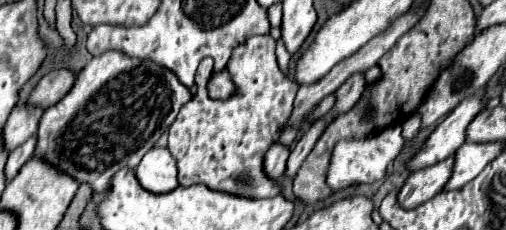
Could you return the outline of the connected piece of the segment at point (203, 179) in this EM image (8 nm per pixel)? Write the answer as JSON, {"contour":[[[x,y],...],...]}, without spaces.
{"contour":[[[266,34],[266,36],[248,38],[248,42],[240,44],[232,52],[232,58],[228,62],[228,72],[232,76],[236,92],[226,100],[208,98],[207,84],[213,73],[213,59],[208,57],[200,62],[196,72],[198,96],[192,96],[180,108],[174,124],[170,126],[170,136],[168,136],[168,150],[176,158],[180,186],[206,184],[212,190],[222,190],[238,196],[248,196],[248,198],[272,198],[280,192],[280,186],[264,176],[262,156],[270,148],[270,144],[278,138],[280,128],[284,126],[284,122],[292,112],[292,102],[298,90],[298,84],[280,70],[274,50],[276,50],[276,40],[270,34]]]}

